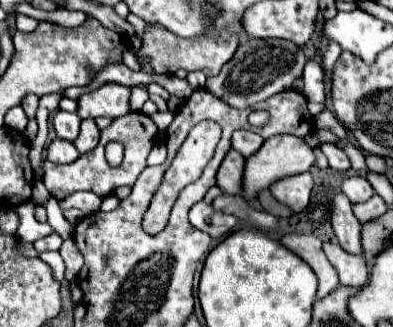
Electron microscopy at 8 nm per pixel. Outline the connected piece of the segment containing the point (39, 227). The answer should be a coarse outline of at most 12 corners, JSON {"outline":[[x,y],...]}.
{"outline":[[35,205],[17,207],[21,219],[17,239],[35,243],[53,233],[49,223],[39,223],[33,217]]}

